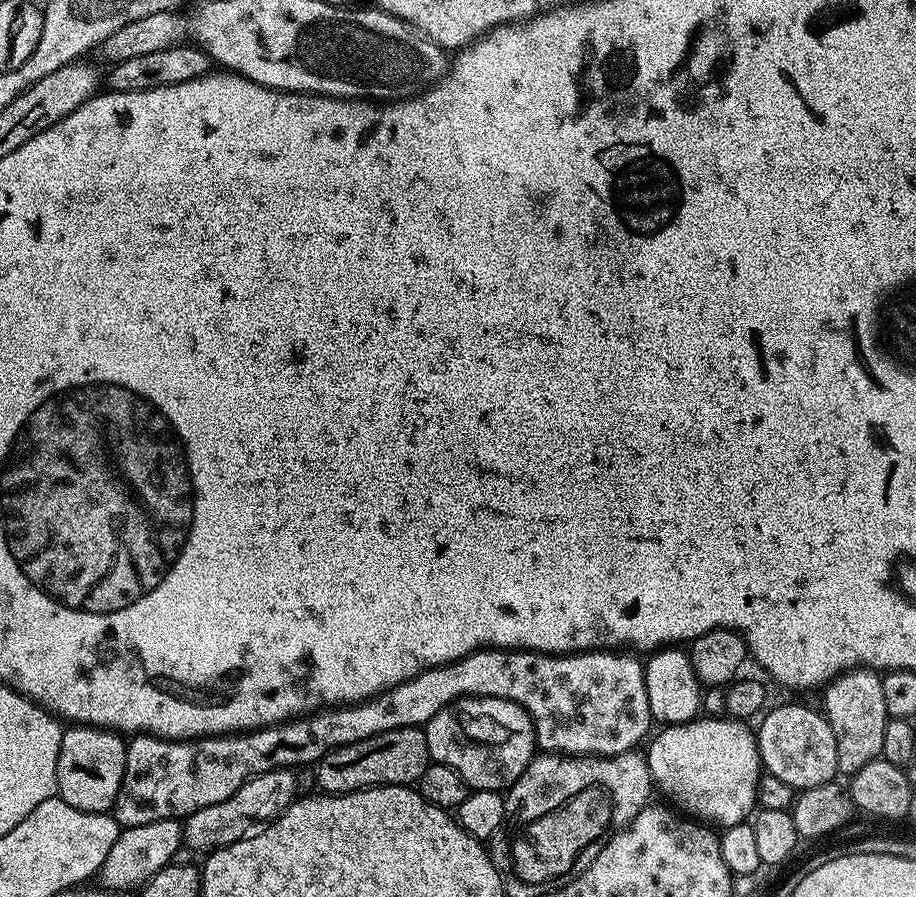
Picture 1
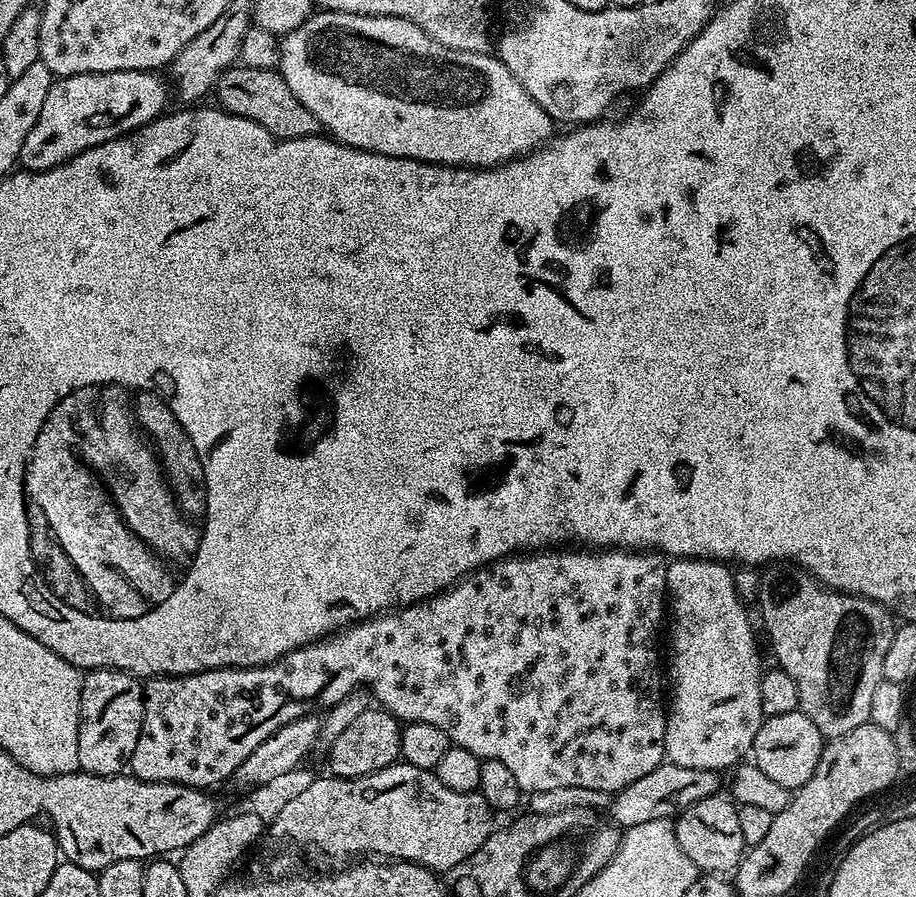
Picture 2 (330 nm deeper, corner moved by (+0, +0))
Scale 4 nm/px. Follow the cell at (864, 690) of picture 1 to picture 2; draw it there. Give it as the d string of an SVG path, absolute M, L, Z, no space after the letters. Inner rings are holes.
M776 562L760 572L759 604L760 620L764 623L765 630L768 631L768 640L772 643L773 654L776 655L775 663L786 674L790 674L790 678L794 678L794 686L798 686L799 711L804 712L806 718L810 718L810 722L814 722L814 726L818 726L818 730L825 738L850 734L850 730L869 723L870 702L874 699L874 689L878 686L878 682L884 679L882 662L886 662L886 650L890 650L890 642L894 642L894 634L898 627L893 613L873 600L867 600L861 596L852 596L849 592L834 592L831 588L825 588L816 577L804 571L803 568L797 568L791 562Z

